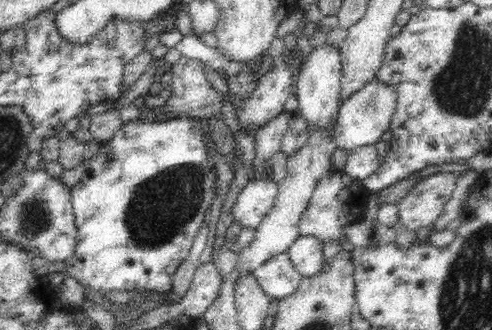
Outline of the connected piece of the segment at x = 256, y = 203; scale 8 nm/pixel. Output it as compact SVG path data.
M264 176L249 180L233 207L234 222L244 228L257 229L273 209L279 195L279 184Z

